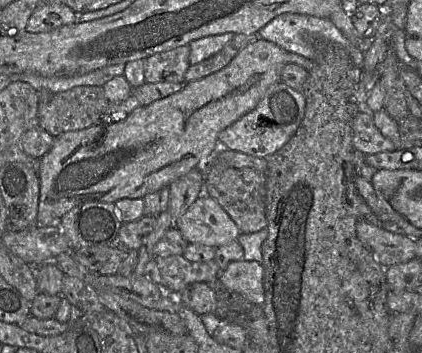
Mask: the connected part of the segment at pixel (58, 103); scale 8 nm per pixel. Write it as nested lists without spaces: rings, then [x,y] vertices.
[[[78,86],[59,93],[40,93],[38,127],[57,137],[68,131],[88,128],[100,123],[105,116],[109,101],[102,86]]]

